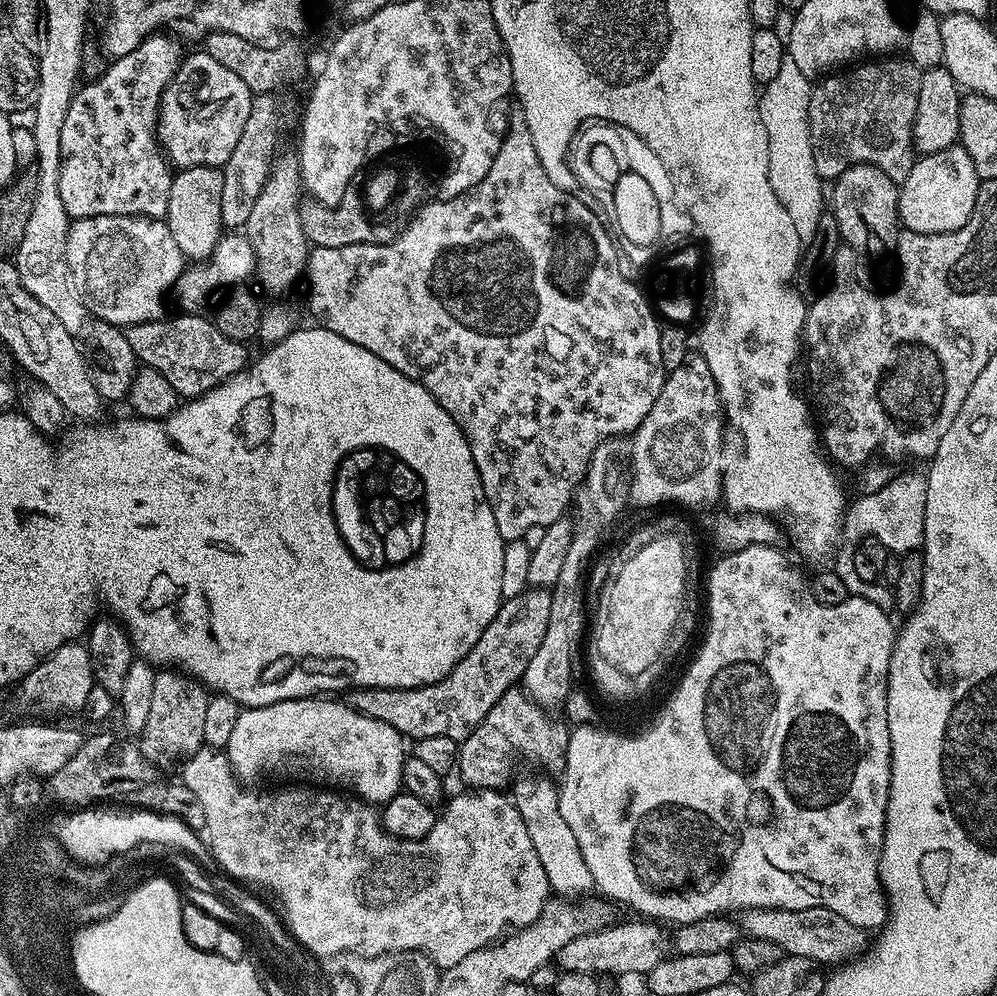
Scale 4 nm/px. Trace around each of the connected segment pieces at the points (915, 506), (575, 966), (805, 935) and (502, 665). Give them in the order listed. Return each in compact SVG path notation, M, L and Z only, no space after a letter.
M923 471L904 472L901 476L896 476L893 480L885 482L881 488L876 488L873 492L868 492L865 496L860 496L856 501L847 505L844 514L845 533L853 532L856 538L872 536L882 546L888 548L889 553L903 554L906 551L912 551L920 548L924 543L924 519L926 518L926 490L928 489L928 477Z
M632 918L625 924L612 924L601 932L589 930L584 935L566 942L554 957L554 964L561 973L576 972L578 974L601 974L609 972L612 976L624 976L627 972L647 974L658 966L658 962L667 960L670 955L670 936L663 932L656 922L645 922L640 918Z
M741 908L738 912L738 923L741 933L754 938L766 938L766 942L774 942L774 946L778 946L785 954L810 958L821 966L843 965L859 957L870 944L870 936L865 929L856 928L850 922L846 922L842 914L834 914L834 910L829 908Z
M528 586L524 592L516 596L507 597L501 603L498 614L486 630L482 630L482 638L474 642L474 646L454 666L454 670L446 678L442 678L433 684L427 684L421 688L361 688L347 693L347 703L354 710L366 714L370 718L378 718L378 722L386 722L394 726L401 736L411 738L413 741L422 738L450 738L462 742L486 718L490 706L502 698L512 688L517 687L523 681L526 666L530 666L530 658L538 654L538 646L542 646L542 638L546 638L546 626L550 626L550 606L552 594L546 588L534 588Z

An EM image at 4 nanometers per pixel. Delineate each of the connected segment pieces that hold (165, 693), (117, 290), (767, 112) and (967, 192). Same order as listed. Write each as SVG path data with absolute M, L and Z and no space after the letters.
M160 670L154 678L154 698L150 705L150 718L138 747L149 760L172 760L175 756L187 758L204 744L202 729L206 719L209 689L198 680L179 670Z
M147 216L72 220L64 253L84 297L84 307L96 320L117 326L161 319L165 315L164 299L169 299L186 267L186 257L178 250L167 223L149 220Z
M786 58L782 62L781 70L768 84L763 85L758 96L762 126L766 126L768 139L770 186L774 186L778 202L786 206L786 214L790 214L794 230L798 230L801 242L814 238L820 217L826 212L826 192L825 189L824 192L820 189L822 178L816 173L814 166L812 135L808 125L813 87L813 81L804 76L798 66L794 66L792 59Z
M962 146L921 155L898 188L901 225L909 232L922 234L953 232L966 226L976 205L980 181L970 154Z

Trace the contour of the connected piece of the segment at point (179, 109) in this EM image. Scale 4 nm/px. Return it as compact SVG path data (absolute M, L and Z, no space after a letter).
M197 50L193 56L185 55L180 68L160 96L160 117L156 123L156 139L168 157L173 169L210 166L220 168L234 154L238 138L250 118L248 103L254 94L231 70L226 70L222 62L210 58L210 54Z

